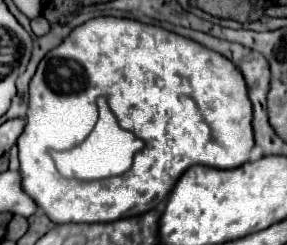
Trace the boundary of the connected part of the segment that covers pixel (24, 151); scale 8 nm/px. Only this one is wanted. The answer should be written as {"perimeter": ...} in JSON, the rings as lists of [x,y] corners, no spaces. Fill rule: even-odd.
{"perimeter":[[[96,17],[86,21],[40,61],[38,71],[30,81],[26,127],[18,139],[22,187],[54,223],[108,223],[130,215],[142,215],[168,197],[188,167],[208,165],[216,169],[234,169],[250,159],[252,147],[252,105],[246,93],[246,81],[242,81],[242,73],[238,73],[238,67],[232,65],[230,59],[158,25],[118,17]],[[100,95],[108,99],[120,125],[138,135],[146,147],[134,157],[132,169],[120,177],[112,177],[112,181],[64,179],[56,171],[48,151],[72,149],[88,137],[98,117],[96,99]]]}

